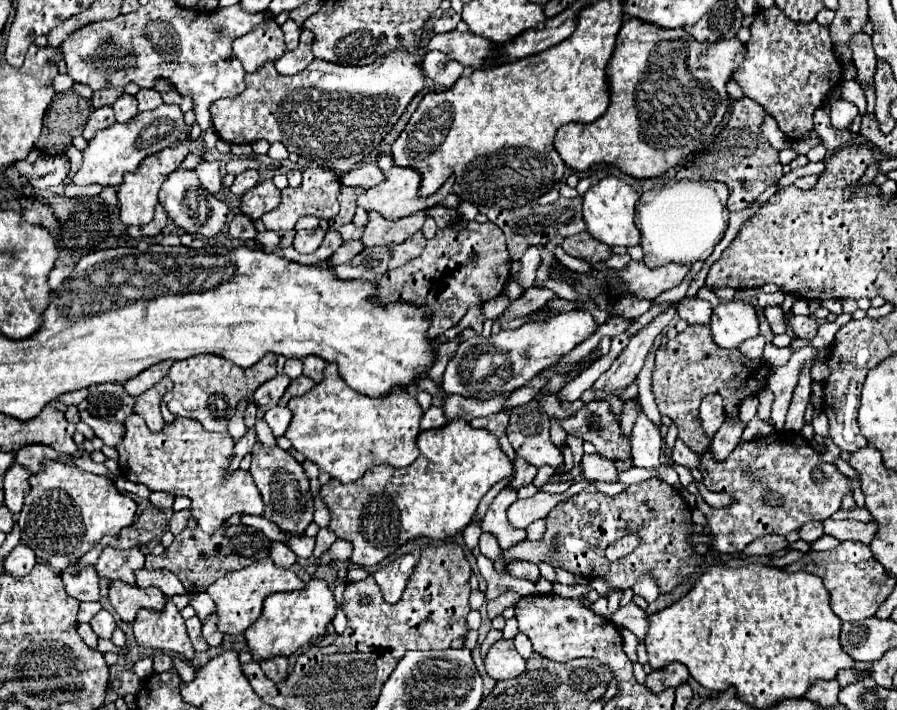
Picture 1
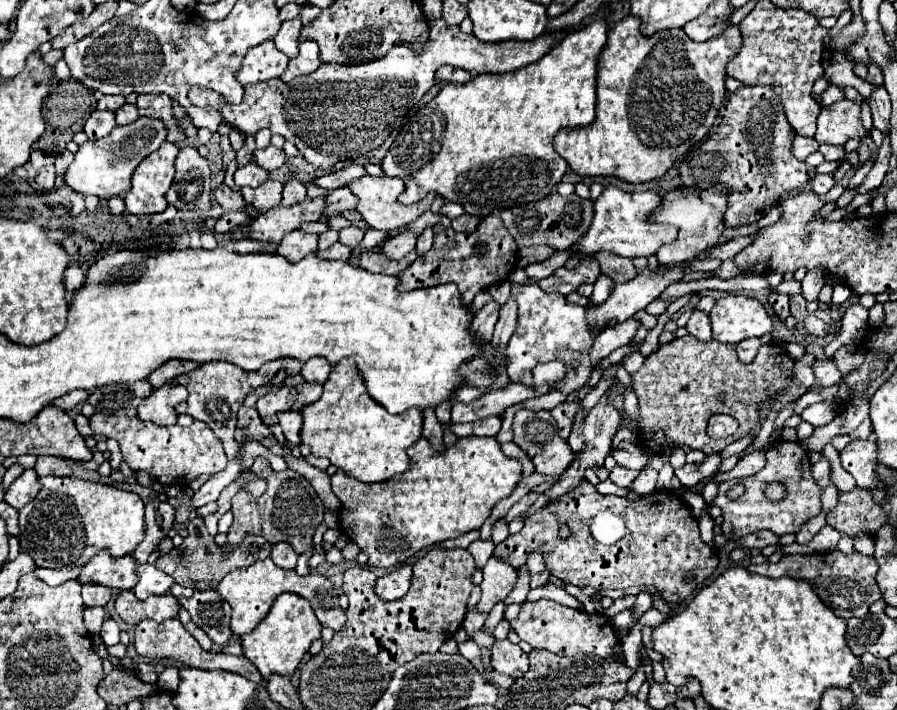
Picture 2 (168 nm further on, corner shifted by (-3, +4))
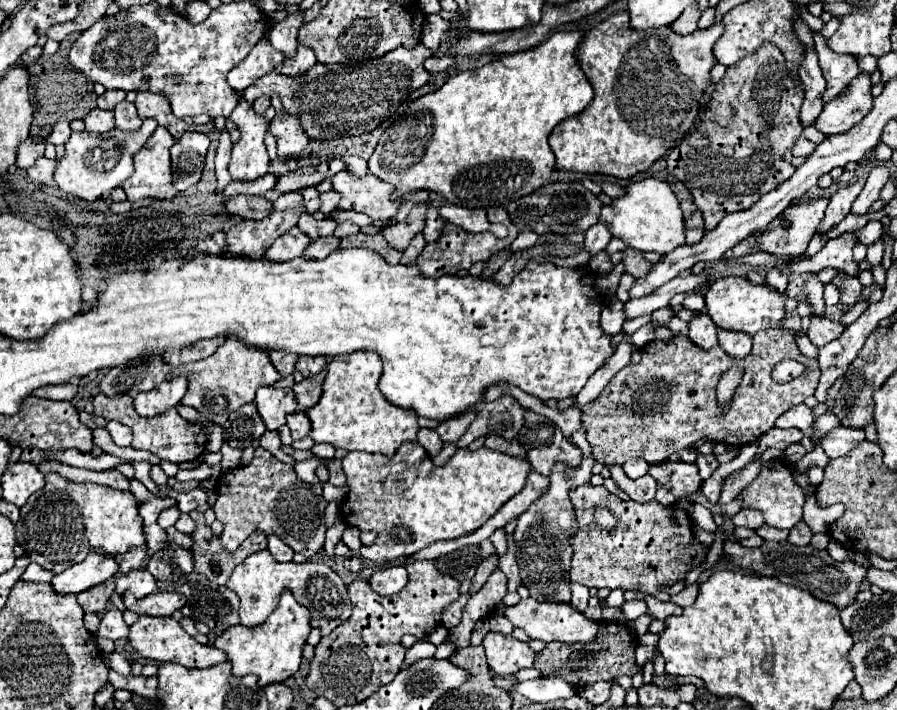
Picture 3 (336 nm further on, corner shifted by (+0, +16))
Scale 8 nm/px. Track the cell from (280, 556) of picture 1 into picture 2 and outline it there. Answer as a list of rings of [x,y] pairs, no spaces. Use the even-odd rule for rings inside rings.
[[[274,544],[270,558],[274,560],[276,566],[280,566],[284,570],[294,570],[298,556],[292,552],[292,548],[288,544]]]

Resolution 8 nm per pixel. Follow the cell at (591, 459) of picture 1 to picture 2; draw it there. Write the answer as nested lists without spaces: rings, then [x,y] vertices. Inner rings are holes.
[[[616,466],[612,472],[610,472],[610,480],[618,486],[630,486],[638,476],[638,470],[628,470],[628,468],[622,468],[622,466]]]

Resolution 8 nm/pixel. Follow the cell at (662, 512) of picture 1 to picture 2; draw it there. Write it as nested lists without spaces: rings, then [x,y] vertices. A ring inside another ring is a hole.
[[[590,482],[578,484],[578,488],[562,496],[558,504],[548,504],[530,514],[522,532],[508,536],[494,548],[494,558],[520,568],[526,562],[526,556],[538,548],[542,548],[552,576],[566,584],[580,588],[590,586],[596,592],[618,588],[626,590],[630,586],[648,584],[654,586],[670,604],[688,598],[718,566],[714,550],[700,538],[696,518],[692,518],[688,506],[676,496],[676,492],[654,492],[636,502],[628,502],[620,496],[602,496]],[[602,510],[620,514],[626,522],[628,534],[616,546],[602,546],[590,534],[590,522]],[[560,524],[570,526],[568,538],[560,538]],[[688,572],[694,574],[692,582],[684,582],[684,574]]]

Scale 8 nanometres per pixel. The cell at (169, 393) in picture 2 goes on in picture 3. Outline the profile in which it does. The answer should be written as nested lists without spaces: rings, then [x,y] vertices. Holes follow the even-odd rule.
[[[183,376],[171,378],[159,386],[155,386],[151,392],[143,392],[133,400],[133,406],[139,416],[157,416],[159,412],[165,412],[179,404],[183,394],[187,392],[187,380]]]

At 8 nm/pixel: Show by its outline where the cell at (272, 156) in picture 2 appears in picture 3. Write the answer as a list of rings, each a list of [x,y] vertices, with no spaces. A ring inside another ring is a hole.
[[[275,116],[269,124],[269,132],[277,140],[277,154],[281,158],[295,158],[307,146],[309,138],[303,132],[297,116]]]

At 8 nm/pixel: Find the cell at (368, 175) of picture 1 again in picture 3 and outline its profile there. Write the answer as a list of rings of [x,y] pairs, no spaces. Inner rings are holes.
[[[333,158],[333,160],[323,162],[323,164],[319,164],[319,166],[299,168],[299,170],[295,170],[295,172],[283,174],[283,176],[277,180],[275,190],[279,190],[279,192],[291,192],[291,190],[303,190],[303,188],[307,188],[307,186],[317,186],[321,180],[335,176],[339,170],[345,170],[345,166],[347,166],[347,164],[343,162],[343,158]]]

